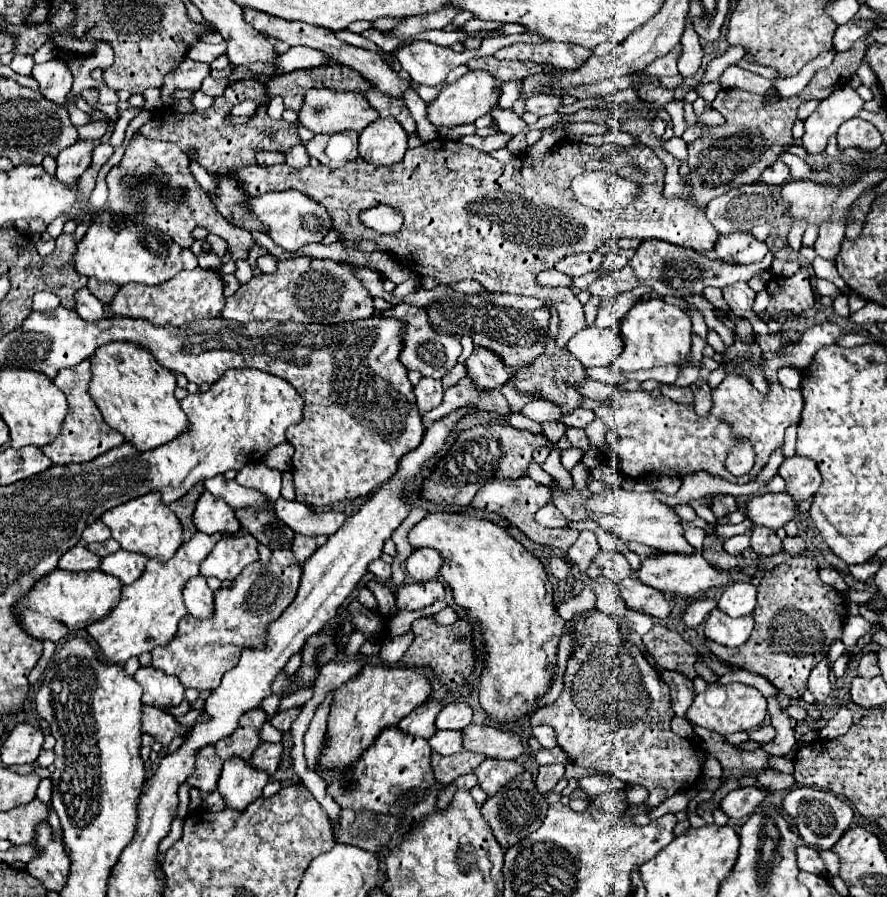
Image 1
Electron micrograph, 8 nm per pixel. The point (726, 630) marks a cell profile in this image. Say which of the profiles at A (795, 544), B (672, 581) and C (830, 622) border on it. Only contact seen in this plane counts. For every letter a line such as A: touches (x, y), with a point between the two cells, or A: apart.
A: apart
B: apart
C: touches (735, 646)

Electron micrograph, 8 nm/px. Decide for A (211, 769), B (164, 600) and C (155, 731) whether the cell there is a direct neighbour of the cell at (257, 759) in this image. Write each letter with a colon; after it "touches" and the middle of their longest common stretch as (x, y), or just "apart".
A: apart
B: apart
C: apart

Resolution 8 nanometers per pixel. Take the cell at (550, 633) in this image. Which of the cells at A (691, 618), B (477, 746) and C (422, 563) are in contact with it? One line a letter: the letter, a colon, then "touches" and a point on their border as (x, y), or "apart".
A: apart
B: touches (501, 727)
C: touches (438, 552)

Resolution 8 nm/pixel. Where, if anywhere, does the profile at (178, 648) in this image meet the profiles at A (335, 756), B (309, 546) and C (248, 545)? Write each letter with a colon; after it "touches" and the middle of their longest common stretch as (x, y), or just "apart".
A: apart
B: touches (294, 556)
C: touches (246, 566)

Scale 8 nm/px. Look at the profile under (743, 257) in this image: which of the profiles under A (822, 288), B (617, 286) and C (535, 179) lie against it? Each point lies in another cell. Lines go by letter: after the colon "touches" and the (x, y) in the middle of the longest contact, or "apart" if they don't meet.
A: apart
B: touches (745, 264)
C: touches (716, 241)

